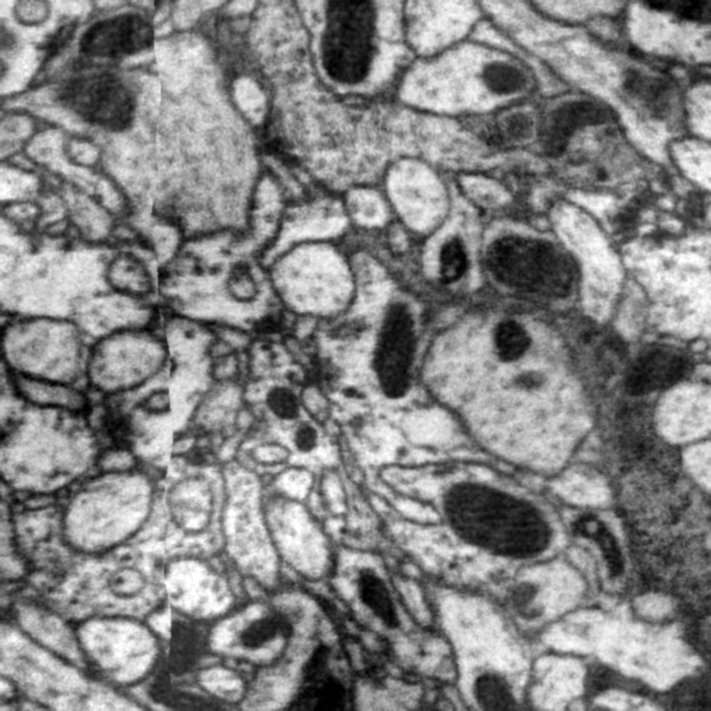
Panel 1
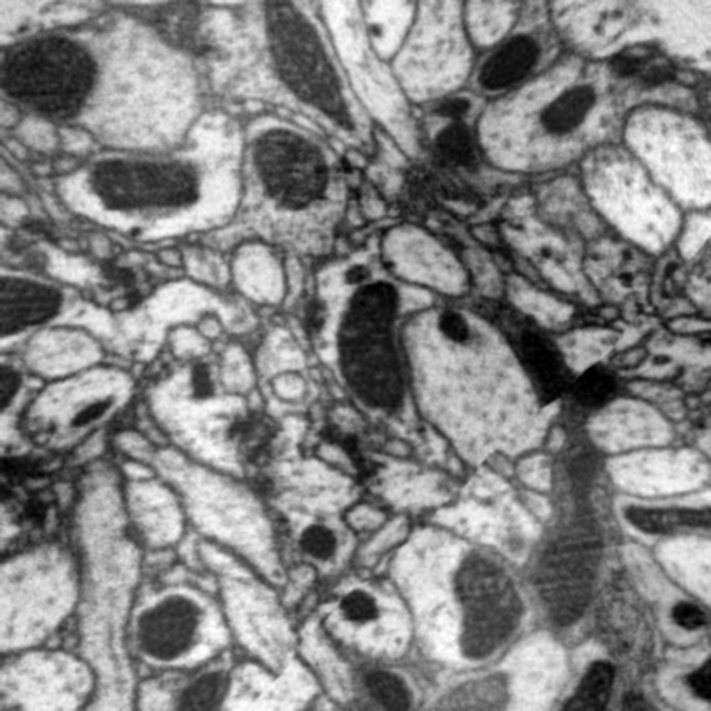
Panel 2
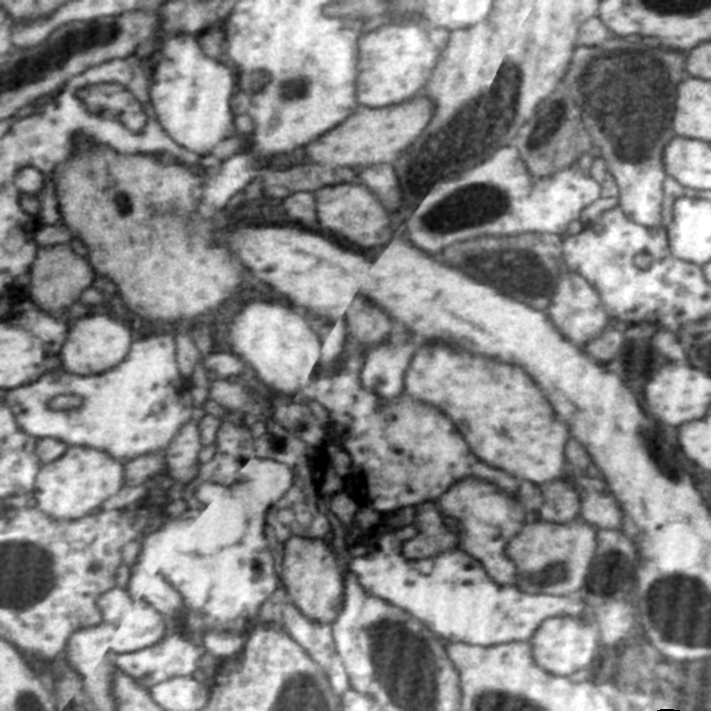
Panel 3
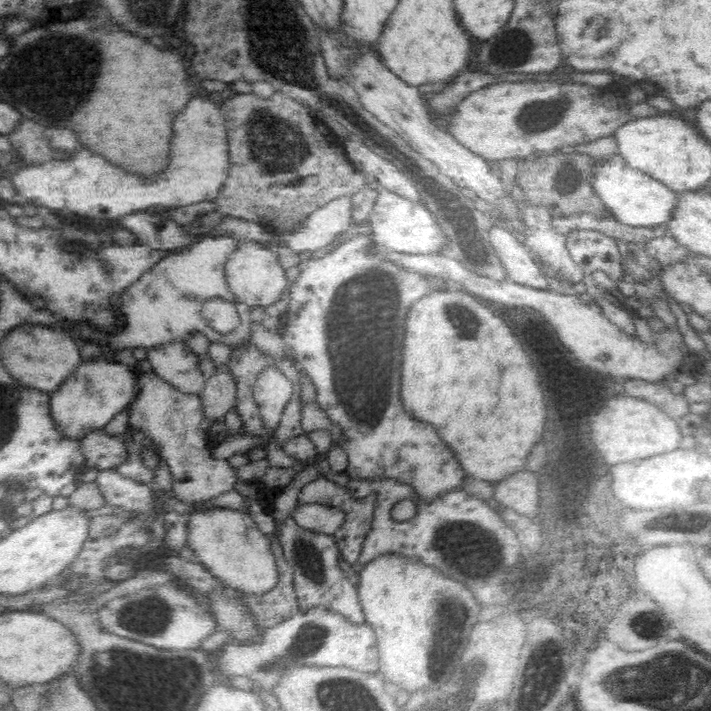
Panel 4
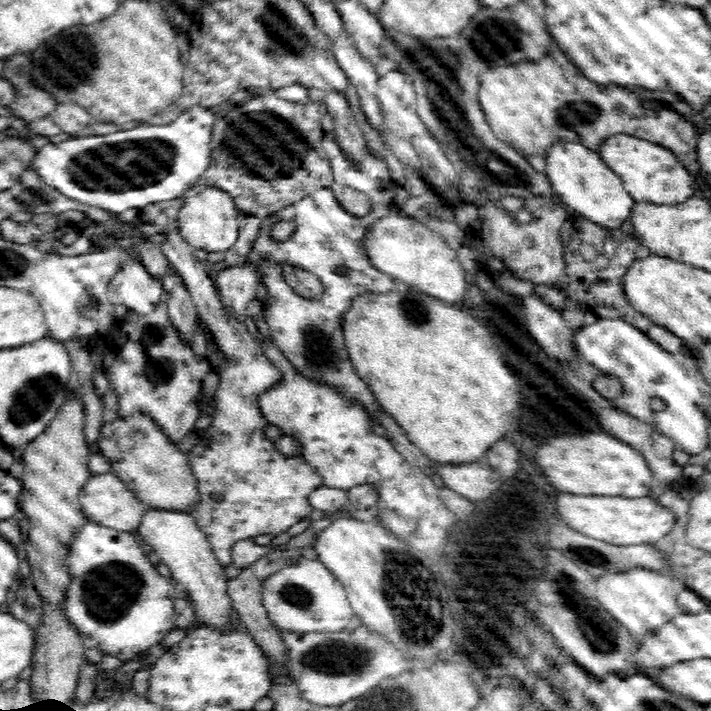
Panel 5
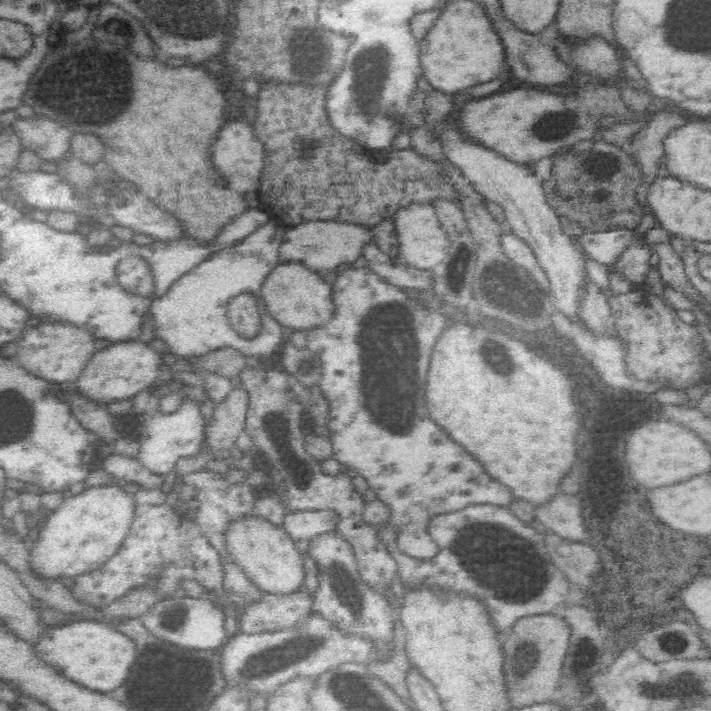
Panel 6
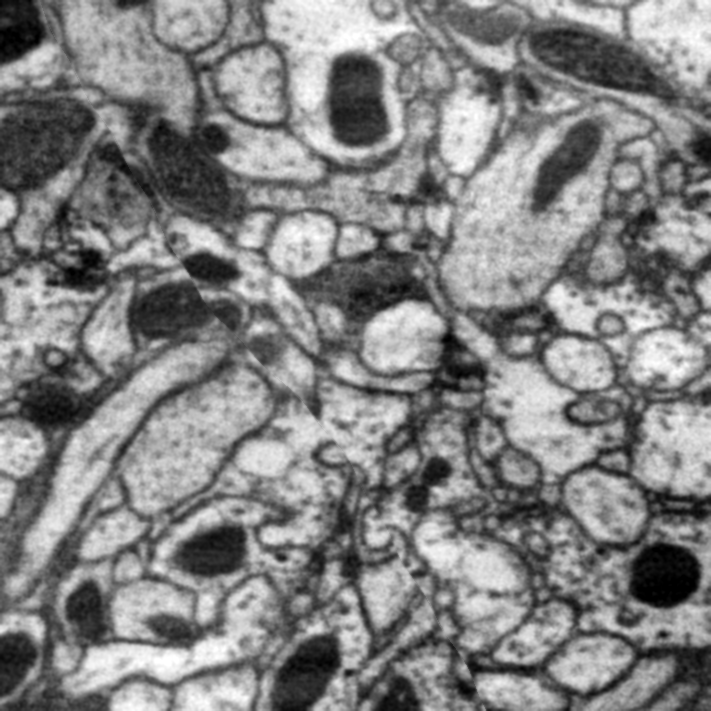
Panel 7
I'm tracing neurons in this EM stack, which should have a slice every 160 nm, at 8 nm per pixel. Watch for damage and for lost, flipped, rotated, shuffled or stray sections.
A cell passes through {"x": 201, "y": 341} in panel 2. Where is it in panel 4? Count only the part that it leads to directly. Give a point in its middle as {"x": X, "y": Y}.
{"x": 175, "y": 361}

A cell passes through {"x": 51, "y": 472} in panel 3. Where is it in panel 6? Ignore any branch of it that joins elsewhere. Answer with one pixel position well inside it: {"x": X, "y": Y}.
{"x": 79, "y": 538}

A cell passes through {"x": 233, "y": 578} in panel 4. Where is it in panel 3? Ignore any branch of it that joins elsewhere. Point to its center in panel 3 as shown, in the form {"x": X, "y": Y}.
{"x": 310, "y": 574}

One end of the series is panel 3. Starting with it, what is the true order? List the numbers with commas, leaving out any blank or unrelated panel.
3, 7, 1, 6, 4, 2, 5

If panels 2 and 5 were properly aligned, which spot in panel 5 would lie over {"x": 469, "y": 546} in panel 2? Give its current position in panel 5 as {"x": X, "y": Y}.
{"x": 402, "y": 554}

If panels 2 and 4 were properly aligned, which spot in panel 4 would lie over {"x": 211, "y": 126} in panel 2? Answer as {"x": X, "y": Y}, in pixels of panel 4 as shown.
{"x": 187, "y": 112}

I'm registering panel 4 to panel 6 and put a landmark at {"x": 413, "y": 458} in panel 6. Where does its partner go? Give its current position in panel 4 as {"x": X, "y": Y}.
{"x": 389, "y": 459}

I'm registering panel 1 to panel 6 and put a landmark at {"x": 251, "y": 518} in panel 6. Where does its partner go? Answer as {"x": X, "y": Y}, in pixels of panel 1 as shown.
{"x": 258, "y": 469}

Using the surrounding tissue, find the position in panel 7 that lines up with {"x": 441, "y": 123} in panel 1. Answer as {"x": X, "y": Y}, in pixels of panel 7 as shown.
{"x": 260, "y": 182}

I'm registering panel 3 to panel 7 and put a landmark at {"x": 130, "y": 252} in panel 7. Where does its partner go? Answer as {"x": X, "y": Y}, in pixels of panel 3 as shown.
{"x": 537, "y": 207}

